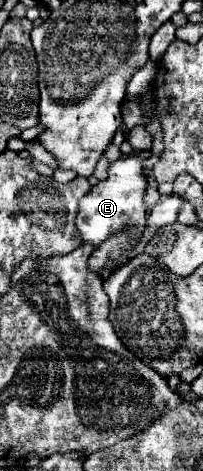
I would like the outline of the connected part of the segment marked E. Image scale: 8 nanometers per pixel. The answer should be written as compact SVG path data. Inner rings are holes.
M140 152L136 156L128 154L118 158L108 168L108 180L102 180L96 184L88 196L80 200L80 210L76 216L76 230L80 232L80 238L84 244L92 244L98 248L104 240L108 240L112 234L124 232L128 226L136 226L138 238L142 236L146 228L146 208L144 208L144 194L146 194L146 178L142 176L144 164L152 154Z

